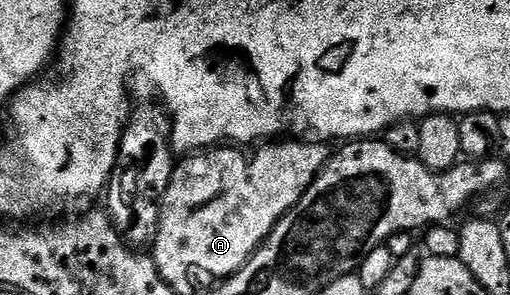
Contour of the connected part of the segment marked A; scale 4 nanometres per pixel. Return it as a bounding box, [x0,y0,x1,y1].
[157,140,329,279]

